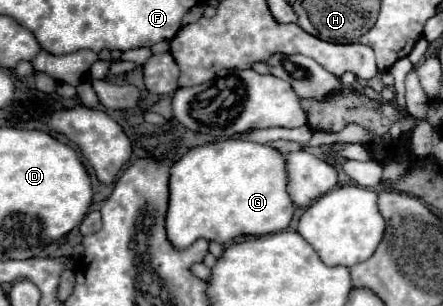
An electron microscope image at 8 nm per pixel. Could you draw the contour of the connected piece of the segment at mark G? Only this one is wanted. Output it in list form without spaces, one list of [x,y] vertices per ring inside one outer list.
[[[220,141],[188,149],[170,167],[170,197],[166,211],[166,237],[174,249],[184,251],[196,239],[228,245],[242,237],[262,237],[288,227],[294,205],[286,195],[284,157],[270,145],[252,141]]]

